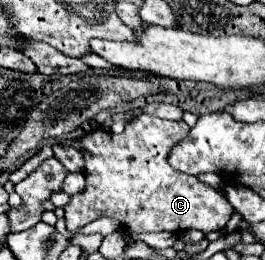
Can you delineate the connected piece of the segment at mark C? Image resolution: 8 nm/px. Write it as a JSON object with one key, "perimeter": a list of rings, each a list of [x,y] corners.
{"perimeter":[[[139,114],[121,134],[107,130],[85,134],[81,144],[85,148],[87,188],[81,194],[71,196],[71,202],[65,206],[67,230],[75,232],[101,216],[109,216],[131,232],[223,232],[233,214],[233,206],[227,198],[215,188],[199,182],[195,176],[171,168],[167,162],[169,148],[183,140],[189,130],[191,128],[183,120],[171,122]]]}

